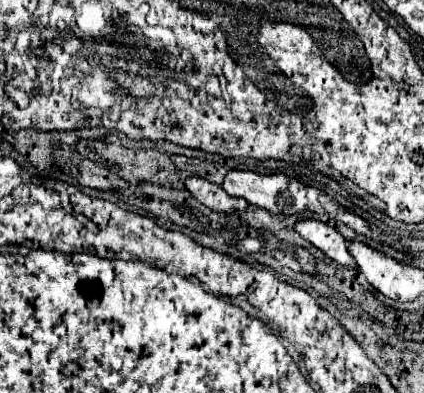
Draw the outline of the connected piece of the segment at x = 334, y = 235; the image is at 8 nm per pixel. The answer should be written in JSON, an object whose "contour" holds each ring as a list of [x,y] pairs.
{"contour":[[[299,219],[295,225],[295,231],[303,239],[313,243],[317,249],[321,249],[327,257],[337,261],[339,265],[355,267],[355,259],[351,257],[351,253],[347,249],[345,237],[329,223],[323,223],[319,219]]]}

